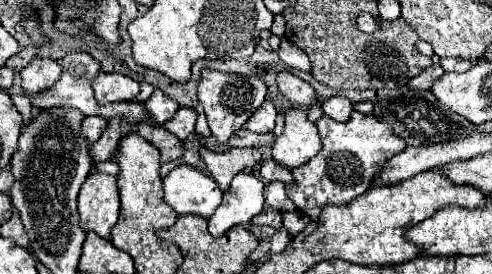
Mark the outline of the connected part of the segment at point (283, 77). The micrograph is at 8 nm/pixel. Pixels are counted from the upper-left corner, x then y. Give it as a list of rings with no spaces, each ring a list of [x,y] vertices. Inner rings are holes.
[[[280,72],[276,76],[276,84],[278,84],[278,90],[294,104],[294,106],[302,106],[302,108],[308,108],[312,104],[312,98],[316,98],[316,92],[314,88],[300,80],[298,76],[294,76],[292,72]]]

